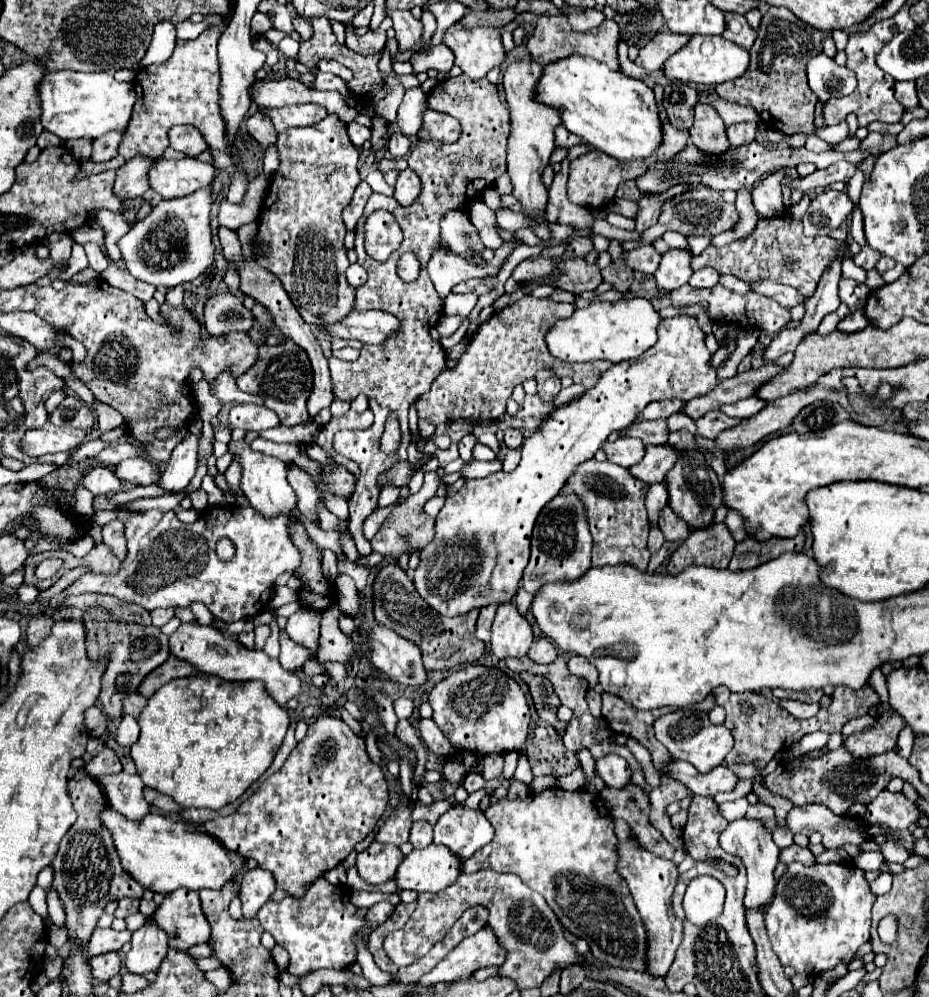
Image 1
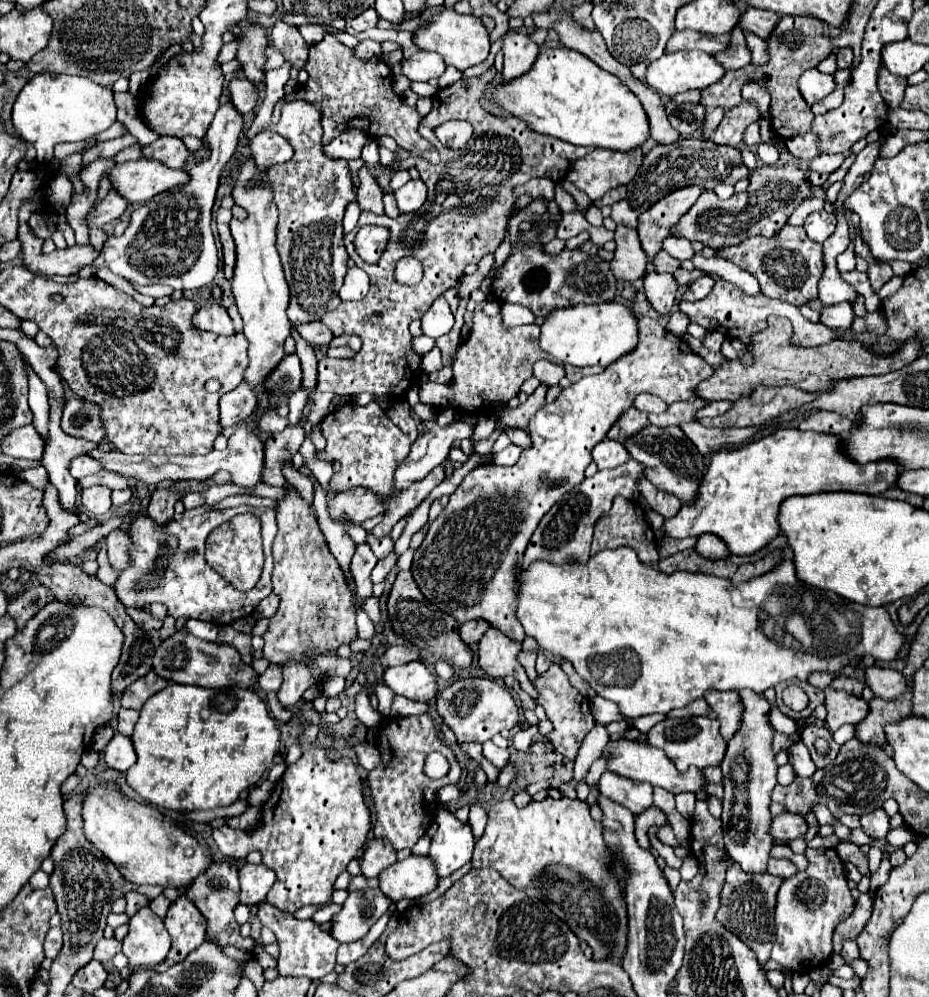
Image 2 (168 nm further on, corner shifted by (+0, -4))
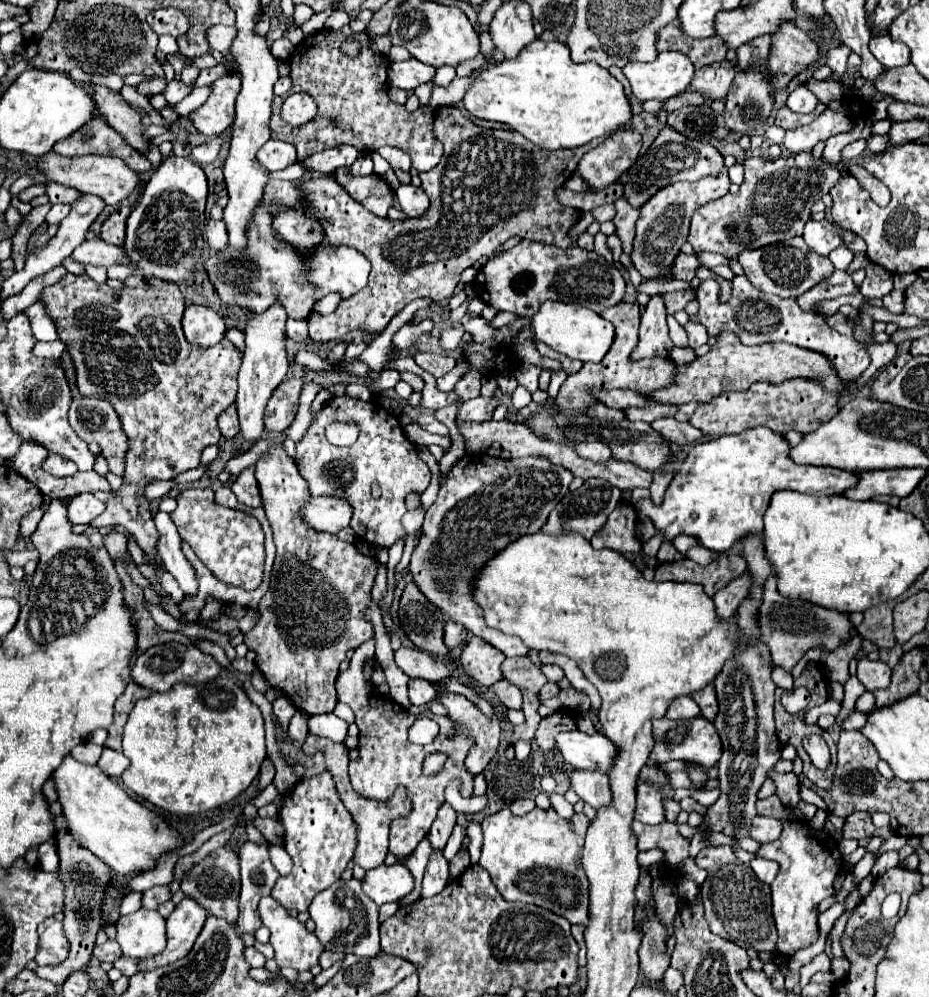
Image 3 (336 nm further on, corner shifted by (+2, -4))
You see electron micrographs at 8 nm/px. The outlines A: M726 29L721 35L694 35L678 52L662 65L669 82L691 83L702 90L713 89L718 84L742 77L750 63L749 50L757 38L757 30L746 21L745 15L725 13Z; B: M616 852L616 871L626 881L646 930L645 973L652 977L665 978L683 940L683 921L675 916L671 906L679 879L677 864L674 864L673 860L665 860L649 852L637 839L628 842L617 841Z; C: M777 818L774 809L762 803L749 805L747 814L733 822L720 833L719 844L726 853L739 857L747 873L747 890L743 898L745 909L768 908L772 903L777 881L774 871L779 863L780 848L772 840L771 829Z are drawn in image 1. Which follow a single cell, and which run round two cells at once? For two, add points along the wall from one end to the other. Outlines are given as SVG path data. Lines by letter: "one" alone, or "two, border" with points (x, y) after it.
A: two, border (720, 35), (729, 41), (734, 41), (748, 51)
B: one
C: two, border (744, 815), (750, 818), (757, 818), (770, 831)

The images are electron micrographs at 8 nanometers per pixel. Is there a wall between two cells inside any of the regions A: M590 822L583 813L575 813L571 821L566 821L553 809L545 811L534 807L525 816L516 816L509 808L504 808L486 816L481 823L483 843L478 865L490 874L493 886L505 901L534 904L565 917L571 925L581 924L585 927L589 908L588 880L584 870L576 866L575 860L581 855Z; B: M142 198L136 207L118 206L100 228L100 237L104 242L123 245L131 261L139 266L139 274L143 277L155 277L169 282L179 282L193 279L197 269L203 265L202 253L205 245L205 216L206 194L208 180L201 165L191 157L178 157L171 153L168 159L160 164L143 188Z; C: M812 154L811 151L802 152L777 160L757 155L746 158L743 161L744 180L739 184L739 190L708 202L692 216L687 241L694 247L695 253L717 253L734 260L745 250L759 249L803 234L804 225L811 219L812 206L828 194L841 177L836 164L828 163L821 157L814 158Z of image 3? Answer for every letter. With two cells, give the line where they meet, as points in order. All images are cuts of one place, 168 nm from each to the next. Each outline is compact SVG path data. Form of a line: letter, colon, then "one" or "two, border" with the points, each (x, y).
A: one
B: two, border (133, 208), (126, 219), (123, 244)
C: one

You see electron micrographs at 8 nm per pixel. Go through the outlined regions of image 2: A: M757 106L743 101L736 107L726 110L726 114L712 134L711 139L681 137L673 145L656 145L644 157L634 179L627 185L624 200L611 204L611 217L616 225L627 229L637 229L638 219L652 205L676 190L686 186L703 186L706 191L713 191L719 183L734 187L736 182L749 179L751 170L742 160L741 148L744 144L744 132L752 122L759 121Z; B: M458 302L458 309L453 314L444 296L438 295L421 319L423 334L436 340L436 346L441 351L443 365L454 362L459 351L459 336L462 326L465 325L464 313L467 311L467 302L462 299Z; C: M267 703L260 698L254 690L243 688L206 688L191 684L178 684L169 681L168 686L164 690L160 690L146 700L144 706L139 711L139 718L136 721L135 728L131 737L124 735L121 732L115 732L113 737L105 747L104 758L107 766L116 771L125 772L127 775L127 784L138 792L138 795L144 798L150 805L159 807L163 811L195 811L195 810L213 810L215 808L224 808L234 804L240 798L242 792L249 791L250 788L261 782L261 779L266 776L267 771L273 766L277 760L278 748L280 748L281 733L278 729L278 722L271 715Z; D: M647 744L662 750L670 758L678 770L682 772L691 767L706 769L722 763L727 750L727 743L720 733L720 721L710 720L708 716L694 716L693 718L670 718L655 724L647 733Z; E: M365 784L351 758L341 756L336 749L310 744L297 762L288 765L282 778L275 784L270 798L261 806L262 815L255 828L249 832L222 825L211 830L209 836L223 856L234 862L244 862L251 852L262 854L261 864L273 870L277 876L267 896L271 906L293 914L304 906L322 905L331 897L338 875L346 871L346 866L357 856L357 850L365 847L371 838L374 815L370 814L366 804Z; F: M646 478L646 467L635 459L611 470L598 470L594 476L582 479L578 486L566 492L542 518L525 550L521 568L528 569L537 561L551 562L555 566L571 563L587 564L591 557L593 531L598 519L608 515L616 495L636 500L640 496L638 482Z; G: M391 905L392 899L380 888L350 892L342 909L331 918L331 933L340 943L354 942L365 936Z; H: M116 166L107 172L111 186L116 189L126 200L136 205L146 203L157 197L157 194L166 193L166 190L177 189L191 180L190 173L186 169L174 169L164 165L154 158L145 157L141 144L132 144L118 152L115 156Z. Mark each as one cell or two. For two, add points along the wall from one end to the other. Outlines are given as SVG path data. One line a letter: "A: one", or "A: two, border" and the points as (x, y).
A: two, border (710, 139), (715, 143), (728, 144), (740, 148)
B: two, border (454, 314), (453, 325), (449, 331), (435, 339)
C: two, border (131, 737), (136, 758), (126, 771)
D: one
E: one
F: one
G: one
H: two, border (144, 157), (130, 161), (116, 163)

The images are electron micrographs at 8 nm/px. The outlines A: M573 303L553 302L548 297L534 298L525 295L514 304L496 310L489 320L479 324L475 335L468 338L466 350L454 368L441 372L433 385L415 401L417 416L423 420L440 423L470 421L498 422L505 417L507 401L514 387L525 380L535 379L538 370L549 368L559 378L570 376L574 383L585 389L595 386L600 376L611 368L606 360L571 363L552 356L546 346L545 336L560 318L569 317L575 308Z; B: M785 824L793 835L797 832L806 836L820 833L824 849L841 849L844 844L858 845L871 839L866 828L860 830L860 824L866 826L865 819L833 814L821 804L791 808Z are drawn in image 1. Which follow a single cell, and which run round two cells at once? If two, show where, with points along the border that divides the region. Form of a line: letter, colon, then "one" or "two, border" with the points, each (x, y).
A: one
B: one

